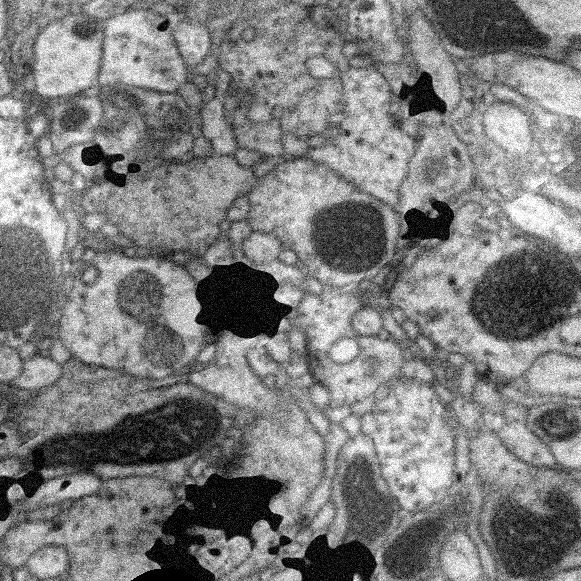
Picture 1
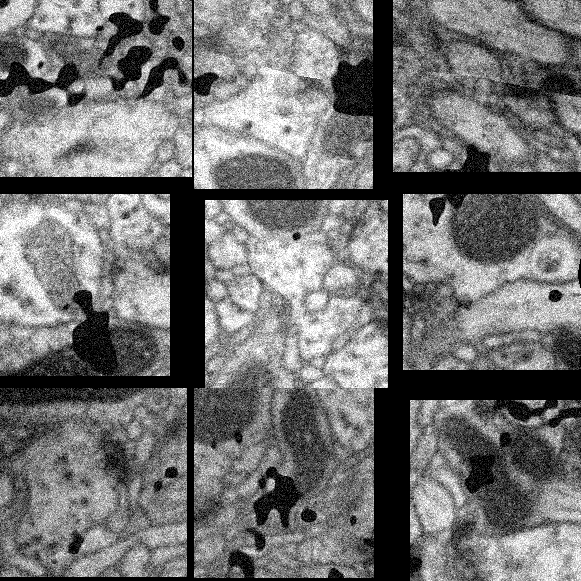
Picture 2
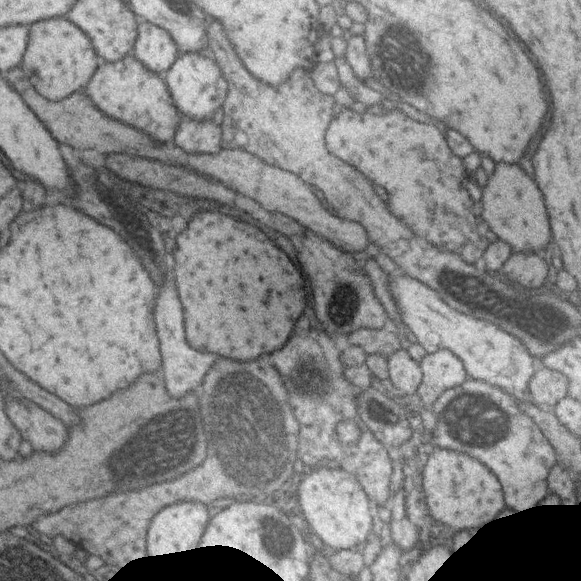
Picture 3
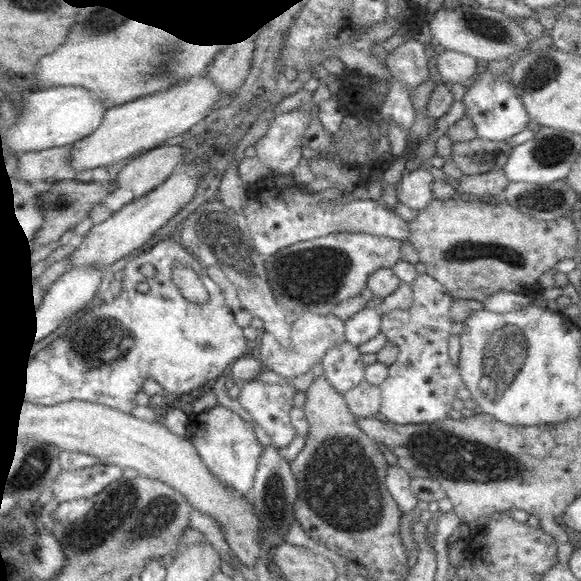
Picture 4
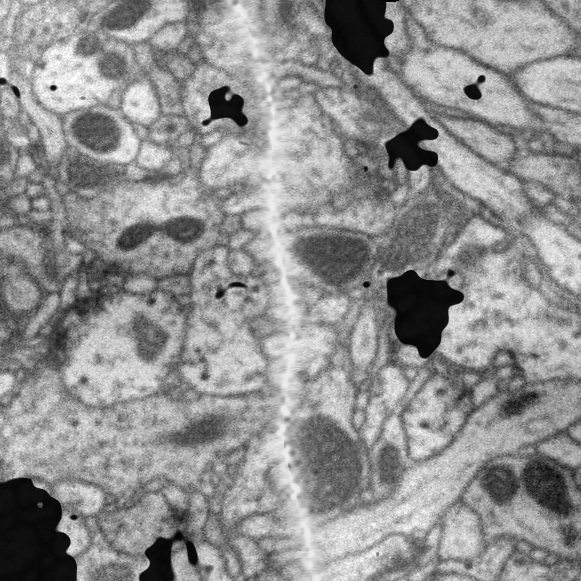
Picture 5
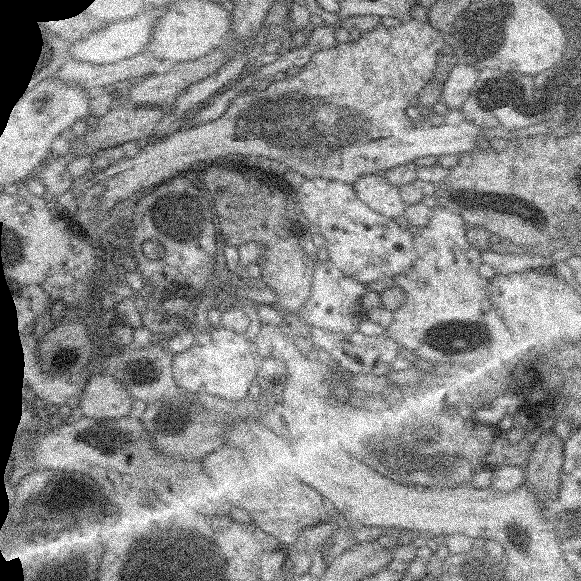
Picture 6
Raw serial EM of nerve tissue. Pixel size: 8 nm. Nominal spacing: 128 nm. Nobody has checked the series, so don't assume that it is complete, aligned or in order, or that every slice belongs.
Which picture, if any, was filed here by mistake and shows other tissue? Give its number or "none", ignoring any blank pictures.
3

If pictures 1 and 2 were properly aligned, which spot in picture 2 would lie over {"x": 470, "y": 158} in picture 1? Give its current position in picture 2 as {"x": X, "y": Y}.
{"x": 405, "y": 97}

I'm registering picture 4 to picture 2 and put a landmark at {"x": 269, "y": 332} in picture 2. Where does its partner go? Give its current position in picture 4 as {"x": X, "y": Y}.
{"x": 324, "y": 417}

